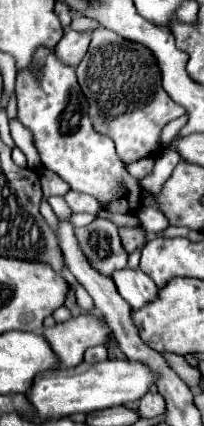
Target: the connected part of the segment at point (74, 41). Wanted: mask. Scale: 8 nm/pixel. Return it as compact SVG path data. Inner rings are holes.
M66 30L62 40L56 44L54 52L60 56L60 62L76 68L80 64L80 58L84 58L90 44L90 34L78 34L76 30Z

